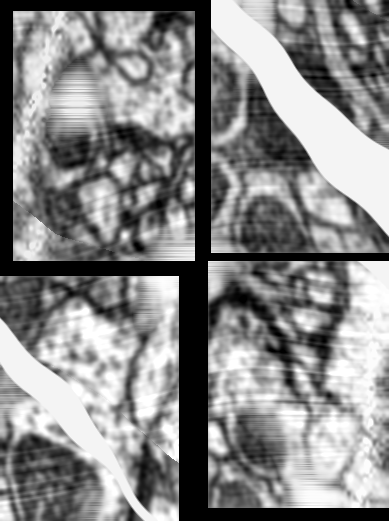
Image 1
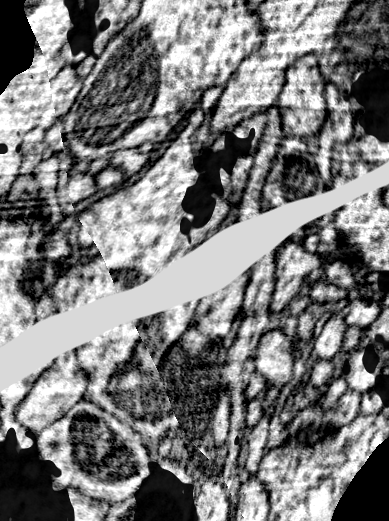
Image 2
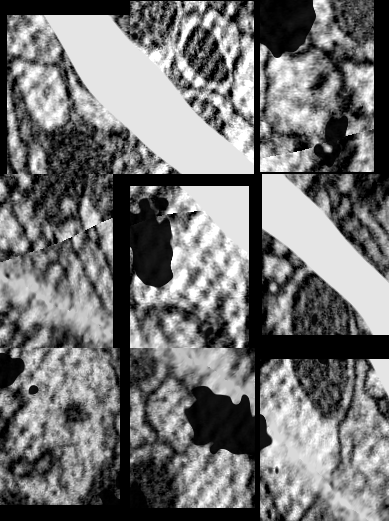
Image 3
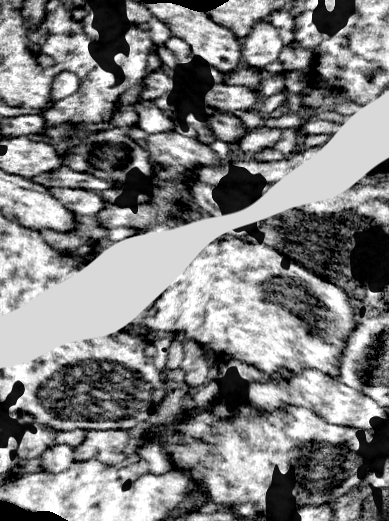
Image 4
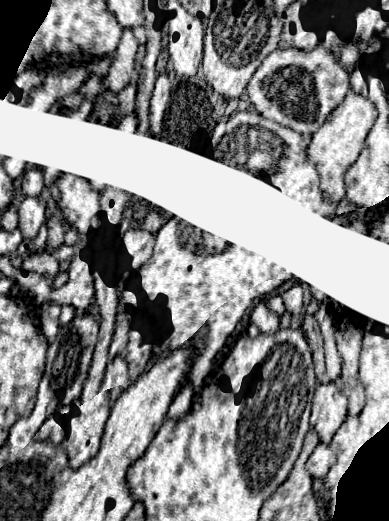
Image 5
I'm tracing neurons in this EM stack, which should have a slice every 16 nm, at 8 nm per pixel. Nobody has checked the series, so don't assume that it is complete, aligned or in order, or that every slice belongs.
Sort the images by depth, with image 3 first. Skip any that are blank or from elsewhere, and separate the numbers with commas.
3, 5, 2, 1, 4

